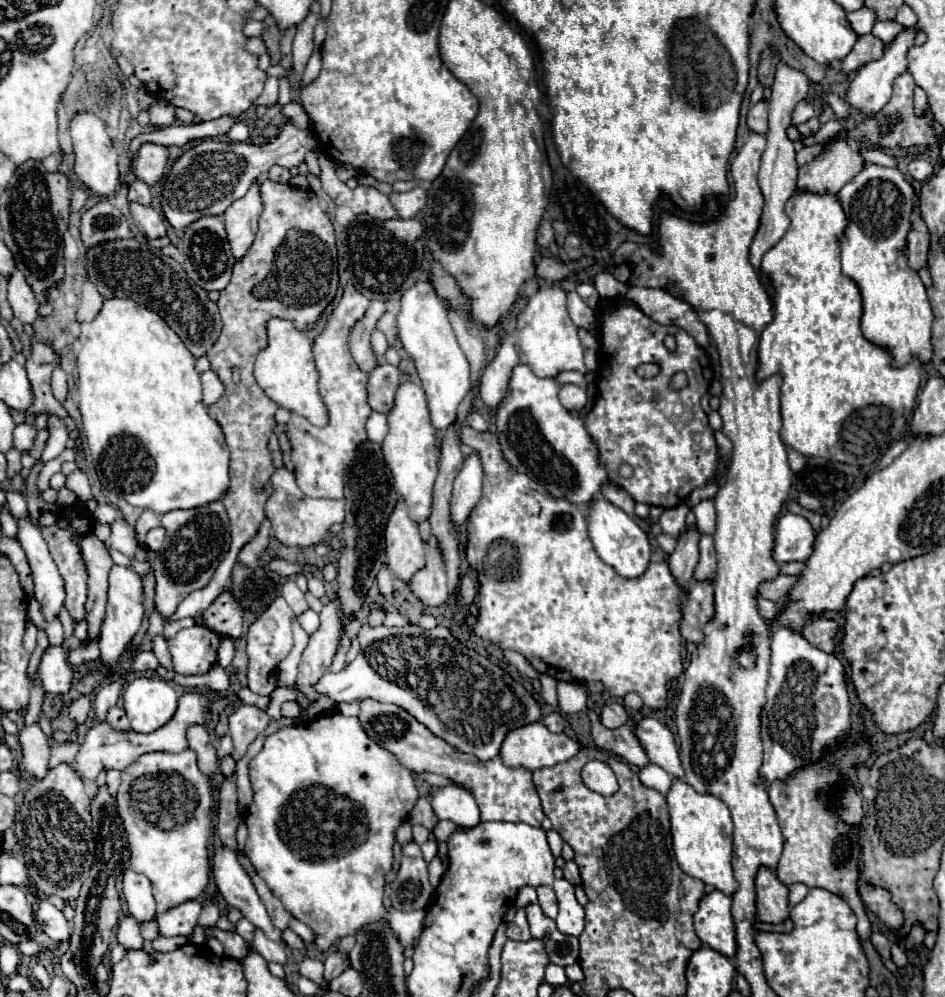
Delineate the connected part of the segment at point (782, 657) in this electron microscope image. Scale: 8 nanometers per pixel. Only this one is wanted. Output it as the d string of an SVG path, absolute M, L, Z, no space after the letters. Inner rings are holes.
M775 627L769 673L767 703L761 715L763 765L759 771L767 783L787 779L791 771L815 763L827 747L845 739L851 727L845 667L835 655L819 651L793 629Z

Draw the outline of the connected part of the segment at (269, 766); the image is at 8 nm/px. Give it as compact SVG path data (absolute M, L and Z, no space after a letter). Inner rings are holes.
M335 711L335 713L319 715L315 721L309 721L307 725L287 727L287 729L273 733L271 737L267 737L263 749L249 763L249 775L251 775L251 785L253 785L255 797L253 797L253 805L249 807L249 815L245 817L245 825L249 831L249 837L245 843L245 855L251 859L259 877L263 877L263 881L269 885L273 895L277 899L281 899L285 909L289 913L293 913L299 921L303 921L315 929L315 933L317 933L315 945L321 951L325 951L331 945L335 945L341 937L355 935L365 923L383 919L387 913L383 907L383 887L385 887L385 875L393 865L395 829L407 819L407 815L411 813L411 809L415 807L415 801L419 797L411 771L405 769L403 765L399 765L399 761L395 761L395 757L387 749L379 747L373 739L369 739L357 717L343 717L341 713Z

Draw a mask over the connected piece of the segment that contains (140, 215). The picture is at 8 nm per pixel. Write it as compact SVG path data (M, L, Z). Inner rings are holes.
M131 203L131 217L145 239L159 239L167 235L165 219L153 207Z

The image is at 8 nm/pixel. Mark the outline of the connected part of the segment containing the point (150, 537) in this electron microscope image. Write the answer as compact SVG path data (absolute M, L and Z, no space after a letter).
M157 527L157 529L151 529L147 533L147 539L145 539L145 547L149 551L159 551L161 545L163 545L163 539L165 539L165 529L163 527Z

